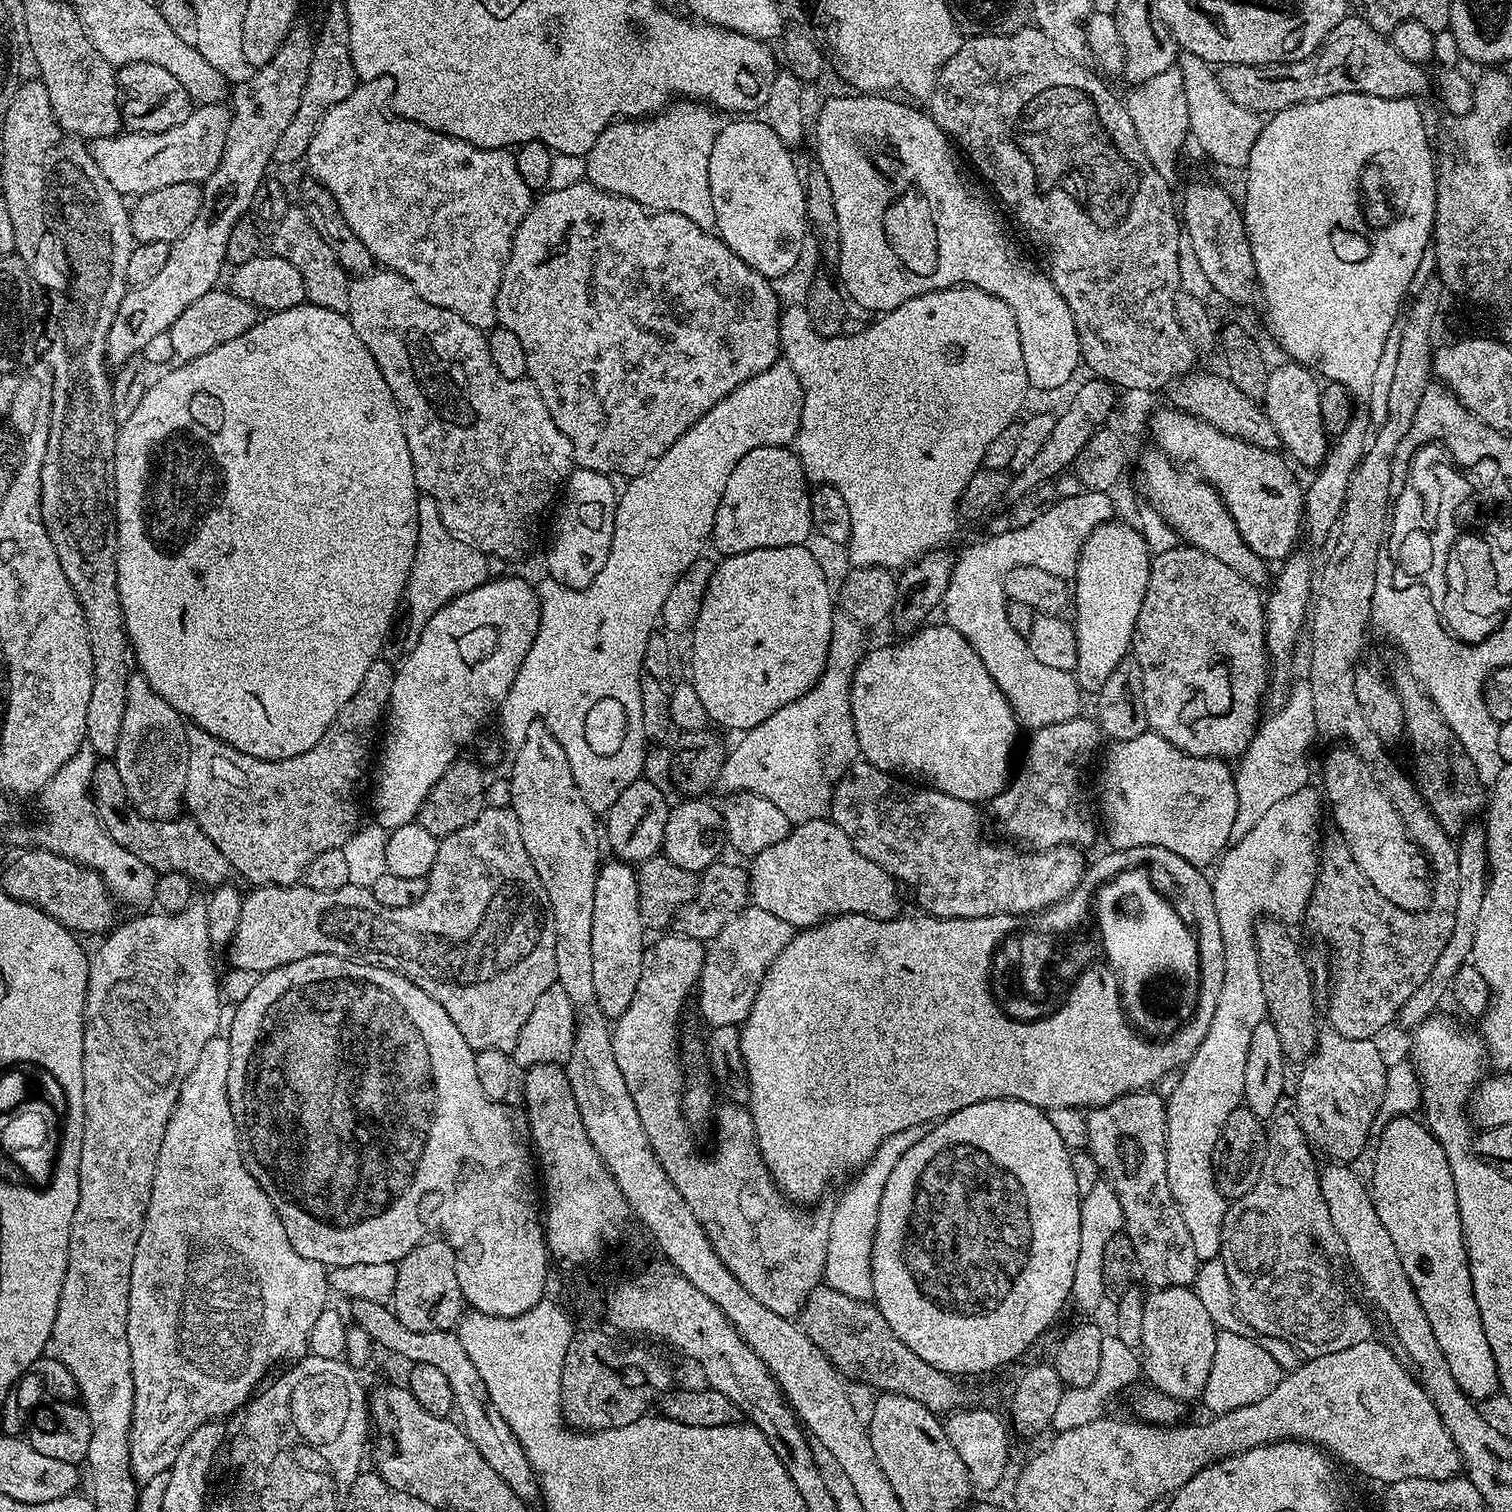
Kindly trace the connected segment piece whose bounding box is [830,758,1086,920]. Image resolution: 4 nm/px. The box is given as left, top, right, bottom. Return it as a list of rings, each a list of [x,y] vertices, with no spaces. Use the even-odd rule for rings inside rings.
[[[860,758],[840,777],[840,781],[836,783],[836,789],[832,791],[830,819],[832,823],[837,824],[844,831],[846,838],[850,838],[850,842],[858,850],[858,854],[870,858],[870,862],[874,862],[882,870],[886,870],[886,874],[890,874],[897,885],[904,887],[905,884],[912,891],[912,896],[916,899],[917,906],[920,907],[917,909],[923,910],[930,916],[939,916],[944,920],[969,920],[978,916],[989,917],[1004,907],[1034,908],[1036,905],[1044,904],[1045,901],[1055,898],[1062,901],[1073,891],[1071,888],[1079,882],[1080,875],[1084,872],[1086,857],[1077,852],[1052,852],[1052,856],[1044,856],[1044,860],[1040,860],[1040,856],[1012,856],[1012,852],[992,852],[992,848],[988,848],[988,838],[983,835],[980,836],[980,812],[976,808],[979,807],[971,800],[959,800],[950,794],[939,792],[937,788],[909,782],[893,773],[884,772],[868,763],[867,760]]]

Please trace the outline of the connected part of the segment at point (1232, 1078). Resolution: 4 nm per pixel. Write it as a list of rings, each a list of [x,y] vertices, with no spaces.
[[[1293,793],[1292,796],[1274,802],[1270,810],[1266,810],[1256,819],[1251,830],[1239,837],[1219,857],[1215,865],[1216,876],[1211,877],[1214,915],[1216,924],[1220,927],[1219,947],[1225,954],[1225,977],[1218,994],[1217,1008],[1208,1020],[1208,1028],[1203,1029],[1203,1039],[1181,1069],[1181,1076],[1165,1103],[1166,1182],[1177,1213],[1185,1224],[1184,1232],[1187,1241],[1194,1248],[1197,1261],[1210,1262],[1219,1255],[1221,1226],[1224,1224],[1228,1204],[1226,1198],[1216,1189],[1212,1153],[1226,1118],[1243,1101],[1245,1064],[1248,1061],[1250,1042],[1249,1036],[1246,1035],[1247,1027],[1260,1019],[1262,985],[1256,978],[1255,957],[1252,955],[1252,943],[1248,940],[1246,930],[1256,924],[1260,916],[1270,912],[1276,912],[1276,916],[1283,918],[1285,922],[1303,921],[1308,896],[1312,893],[1312,885],[1316,883],[1318,871],[1318,838],[1316,842],[1316,828],[1312,824],[1315,823],[1310,814],[1309,803],[1305,802],[1302,796]]]

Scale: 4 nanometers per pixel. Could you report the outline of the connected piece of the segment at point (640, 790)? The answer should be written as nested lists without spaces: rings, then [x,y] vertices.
[[[641,778],[630,782],[618,800],[608,808],[602,820],[602,828],[608,831],[611,855],[625,862],[649,860],[661,851],[664,838],[664,822],[670,811],[670,804],[664,801],[664,792],[652,780]]]

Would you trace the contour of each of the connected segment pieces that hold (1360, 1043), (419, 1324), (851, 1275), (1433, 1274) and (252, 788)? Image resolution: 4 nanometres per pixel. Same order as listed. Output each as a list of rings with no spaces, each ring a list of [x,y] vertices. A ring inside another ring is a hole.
[[[1337,1032],[1335,1036],[1323,1036],[1317,1043],[1320,1048],[1316,1057],[1303,1061],[1295,1111],[1304,1135],[1317,1149],[1320,1147],[1333,1161],[1352,1162],[1367,1146],[1368,1127],[1385,1103],[1390,1068],[1384,1065],[1384,1056],[1371,1039],[1351,1040]]]
[[[425,1242],[418,1245],[395,1265],[396,1277],[394,1278],[394,1286],[390,1289],[390,1305],[392,1304],[392,1312],[396,1315],[393,1316],[395,1323],[406,1331],[429,1332],[430,1330],[438,1330],[442,1332],[451,1329],[457,1323],[462,1312],[462,1307],[460,1308],[462,1297],[456,1272],[452,1269],[452,1257],[443,1247],[440,1249],[438,1245],[432,1243],[436,1242]]]
[[[861,1171],[860,1181],[840,1200],[832,1212],[832,1224],[827,1225],[828,1243],[824,1250],[824,1275],[827,1287],[838,1290],[856,1300],[864,1300],[872,1293],[872,1230],[876,1224],[878,1210],[882,1205],[880,1191],[884,1181],[878,1175]]]
[[[1396,1116],[1385,1126],[1380,1145],[1376,1148],[1370,1195],[1382,1226],[1386,1226],[1386,1234],[1390,1234],[1390,1242],[1394,1242],[1394,1250],[1398,1250],[1402,1270],[1406,1270],[1412,1289],[1416,1291],[1418,1302],[1430,1322],[1431,1338],[1435,1346],[1442,1350],[1444,1360],[1452,1364],[1450,1374],[1454,1374],[1454,1382],[1458,1382],[1469,1400],[1481,1402],[1497,1395],[1500,1375],[1496,1373],[1496,1363],[1486,1342],[1480,1311],[1472,1293],[1472,1271],[1468,1269],[1468,1250],[1464,1246],[1464,1231],[1460,1225],[1452,1171],[1435,1136],[1421,1121],[1420,1124],[1408,1116]]]
[[[377,658],[370,670],[366,670],[362,686],[354,690],[354,698],[350,698],[350,702],[338,710],[326,734],[322,734],[322,738],[318,738],[310,750],[285,760],[259,760],[223,744],[201,728],[192,726],[187,729],[188,761],[184,783],[187,815],[195,820],[197,826],[204,831],[204,836],[223,854],[225,861],[231,867],[233,864],[249,880],[249,885],[295,885],[303,877],[310,862],[318,858],[318,854],[343,848],[351,838],[361,823],[360,808],[356,805],[356,787],[368,768],[372,743],[375,740],[377,743],[378,729],[385,719],[395,681],[394,668],[384,658]]]

